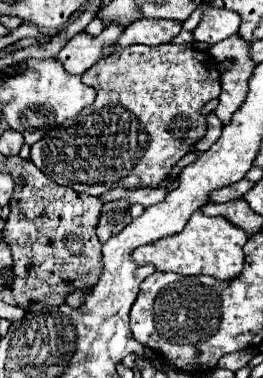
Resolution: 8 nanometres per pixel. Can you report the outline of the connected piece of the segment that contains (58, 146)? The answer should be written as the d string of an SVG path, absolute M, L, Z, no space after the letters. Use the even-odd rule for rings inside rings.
M173 42L159 44L157 48L143 44L121 48L91 66L81 80L97 90L97 100L73 120L73 126L65 128L65 136L43 136L43 140L35 142L31 146L29 160L57 184L93 196L117 186L159 186L171 168L191 150L191 146L205 136L207 120L199 110L207 100L217 98L221 92L219 70L213 56L191 44Z

